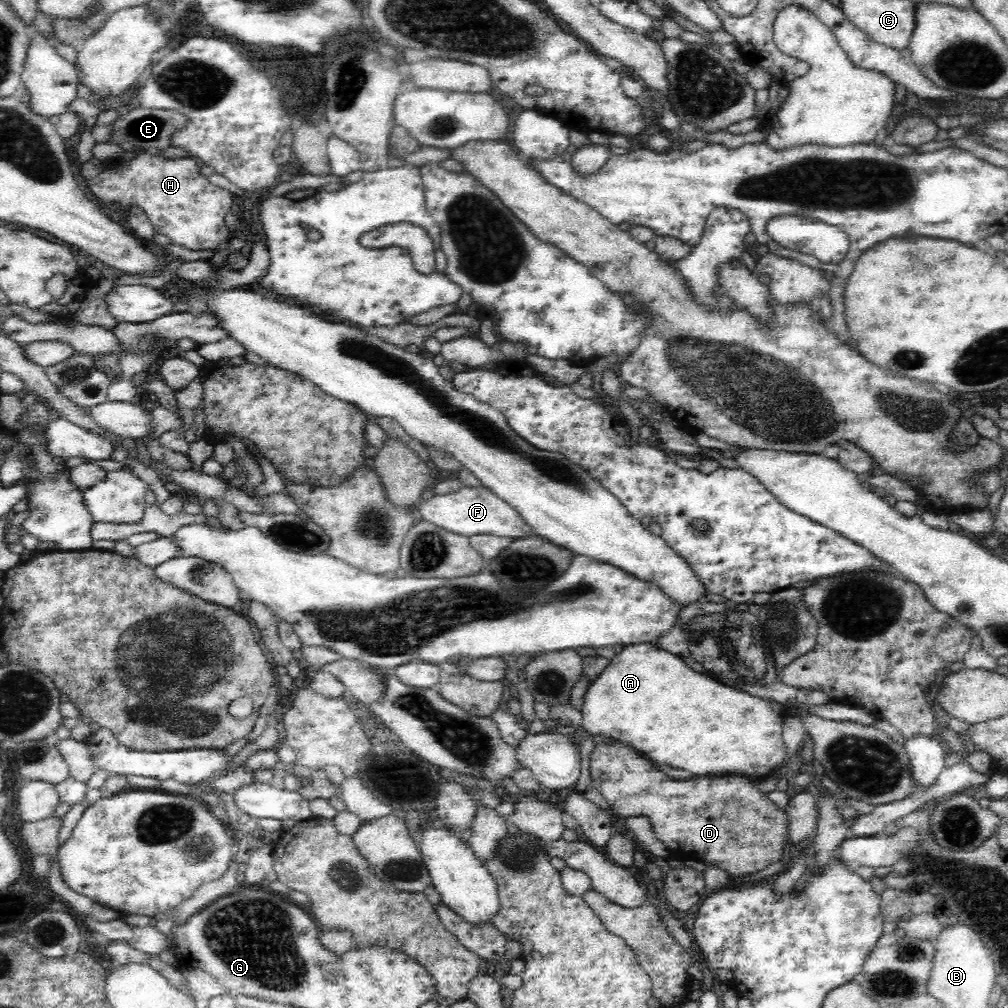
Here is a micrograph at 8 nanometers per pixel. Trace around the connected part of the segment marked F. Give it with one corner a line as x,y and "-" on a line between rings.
484,485
476,488
463,486
460,491
434,495
430,500
421,501
416,509
421,519
465,537
494,535
515,540
534,536
532,527
519,515
519,512

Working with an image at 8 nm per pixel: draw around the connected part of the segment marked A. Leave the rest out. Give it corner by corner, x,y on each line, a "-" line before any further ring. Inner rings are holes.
644,642
640,644
626,644
619,654
615,654
609,660
608,666
600,672
596,679
590,683
588,691
584,694
582,700
582,721
581,727
588,732
590,736
602,735
606,738
619,738
628,741
632,745
636,745
636,749
640,749
648,758
660,762
660,764
668,764
672,768
682,768
682,770
690,770
696,772
696,776
702,776
704,772
718,772
718,770
738,770
744,774
758,774
759,779
769,776
772,770
781,767
781,763
787,755
787,749
783,739
783,723
785,717
789,714
788,709
780,705
774,699
766,699
765,697
754,696
744,692
725,686
694,672
692,668
688,668
682,658
666,652
652,642

